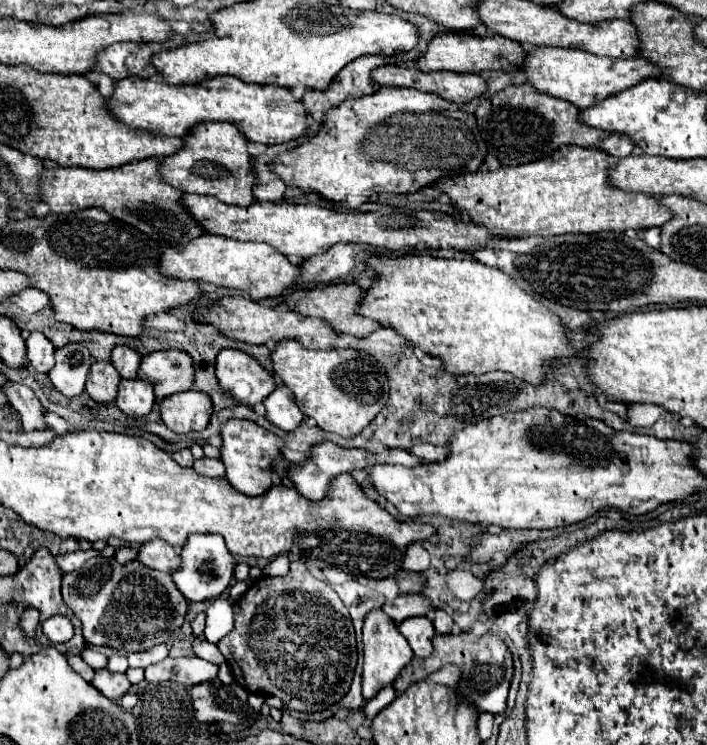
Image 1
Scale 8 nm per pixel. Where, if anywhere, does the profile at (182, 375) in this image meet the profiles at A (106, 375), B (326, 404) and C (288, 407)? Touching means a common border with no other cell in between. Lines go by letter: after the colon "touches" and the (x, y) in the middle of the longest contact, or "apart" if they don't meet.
A: apart
B: apart
C: apart

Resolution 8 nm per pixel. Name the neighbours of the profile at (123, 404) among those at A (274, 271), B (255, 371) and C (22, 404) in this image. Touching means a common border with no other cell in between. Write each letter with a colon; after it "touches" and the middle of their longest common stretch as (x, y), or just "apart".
A: apart
B: apart
C: apart

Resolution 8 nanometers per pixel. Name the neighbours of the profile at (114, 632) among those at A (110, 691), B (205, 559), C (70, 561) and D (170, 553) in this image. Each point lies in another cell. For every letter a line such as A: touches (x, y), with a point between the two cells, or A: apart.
A: apart
B: touches (178, 588)
C: touches (83, 564)
D: touches (153, 568)

